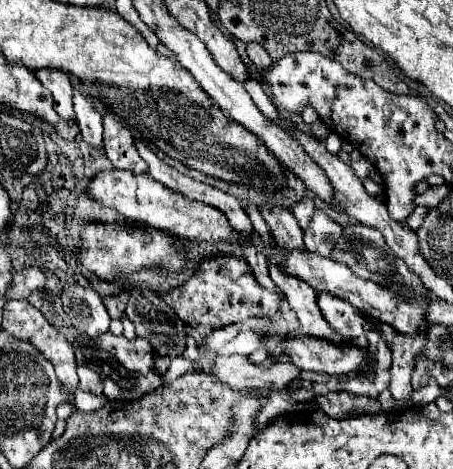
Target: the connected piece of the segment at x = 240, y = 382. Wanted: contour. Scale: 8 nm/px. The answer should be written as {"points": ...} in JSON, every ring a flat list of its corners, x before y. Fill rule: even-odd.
{"points":[[230,355,216,359,214,375,234,389,286,389,300,377,300,369,294,363,276,363,270,369,260,369,246,357]]}

